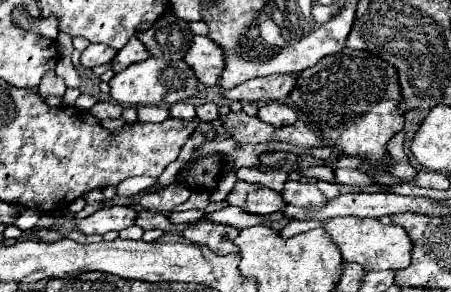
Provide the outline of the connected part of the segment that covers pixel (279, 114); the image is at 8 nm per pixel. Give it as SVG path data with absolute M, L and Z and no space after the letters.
M264 103L264 105L260 105L260 109L258 109L258 117L264 121L264 123L268 123L268 125L272 125L272 127L286 127L286 125L292 125L292 123L296 123L296 113L294 113L294 109L290 109L288 105L284 105L284 103Z

